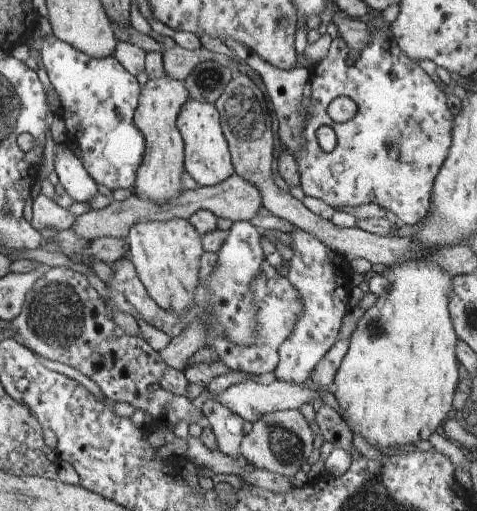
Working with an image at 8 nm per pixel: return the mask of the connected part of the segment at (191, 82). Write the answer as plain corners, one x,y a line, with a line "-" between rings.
206,60
199,63
183,82
190,99
214,104
217,99
222,98
231,79
228,67
213,60

